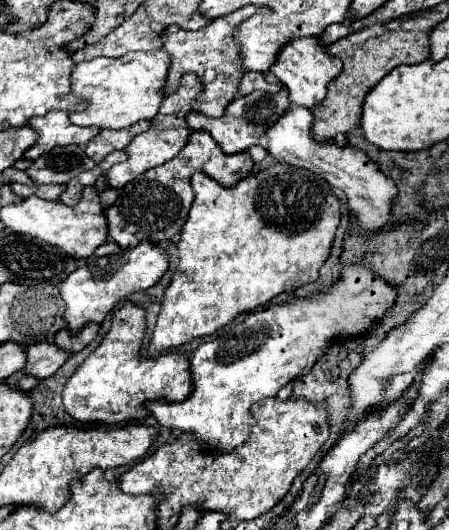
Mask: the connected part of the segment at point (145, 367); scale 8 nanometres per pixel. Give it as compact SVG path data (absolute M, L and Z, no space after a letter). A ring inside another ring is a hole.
M125 302L123 308L115 310L111 330L65 382L63 406L71 418L83 424L119 424L125 420L145 418L147 410L143 408L143 402L147 400L179 402L187 398L187 392L191 392L187 356L163 354L155 358L143 358L139 348L145 328L143 308Z

